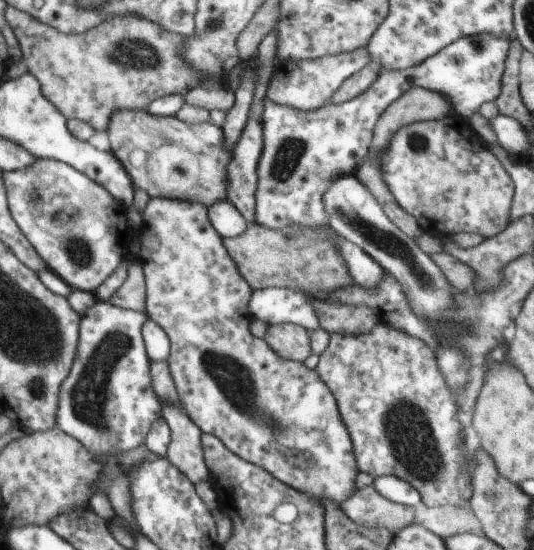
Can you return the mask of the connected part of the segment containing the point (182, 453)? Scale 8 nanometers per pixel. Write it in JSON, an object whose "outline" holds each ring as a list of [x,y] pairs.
{"outline":[[[170,402],[161,406],[161,417],[170,433],[165,459],[184,473],[193,485],[209,481],[200,446],[200,428]]]}

